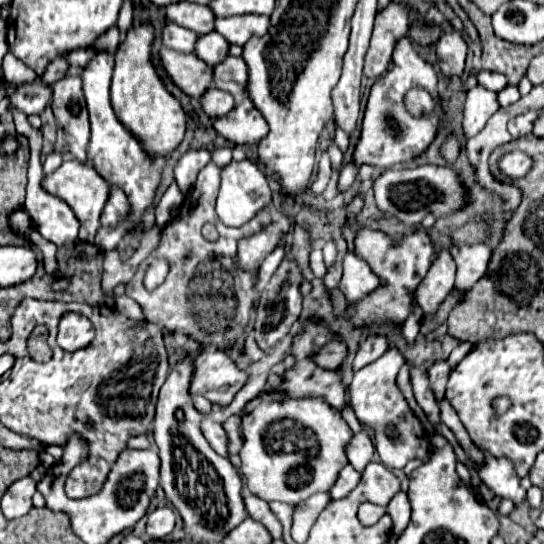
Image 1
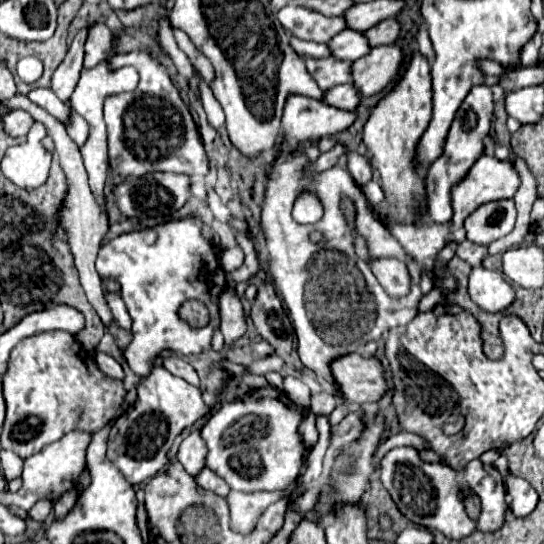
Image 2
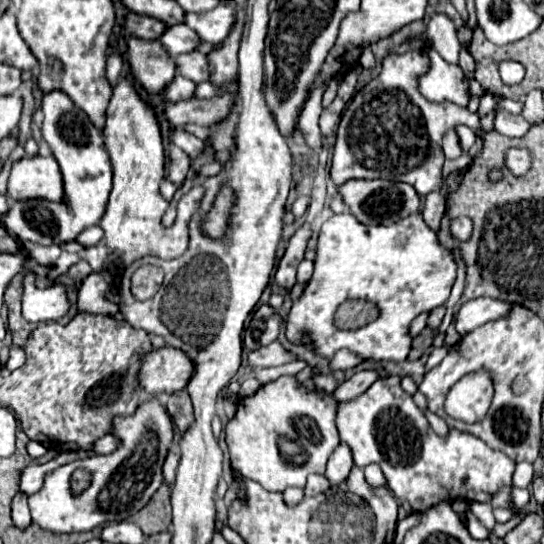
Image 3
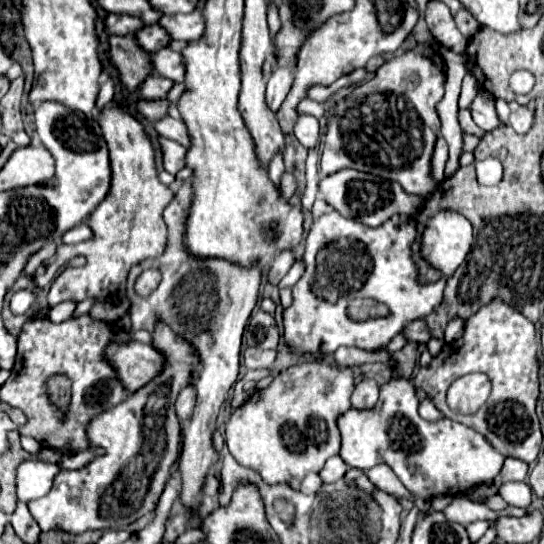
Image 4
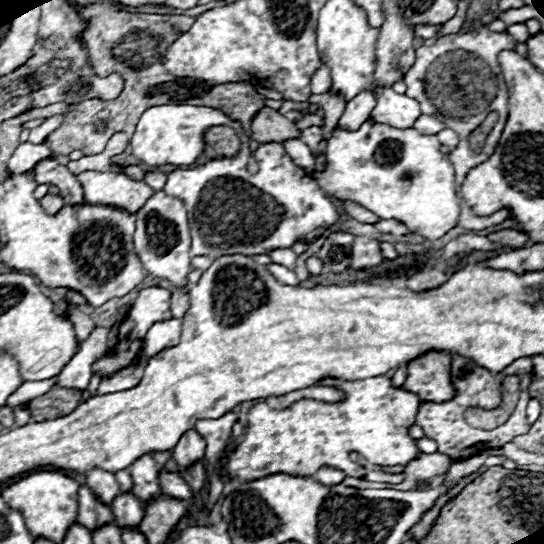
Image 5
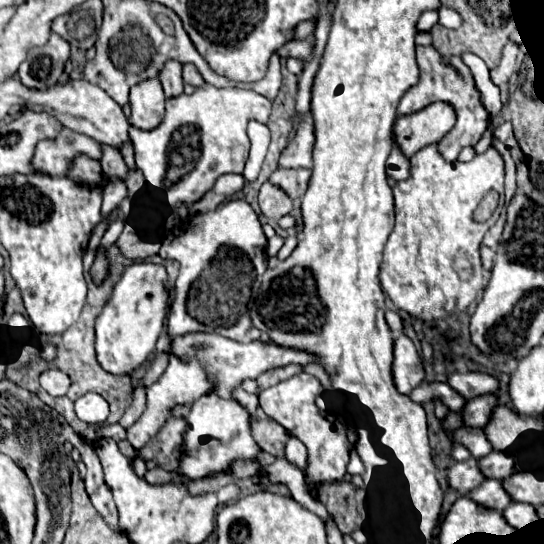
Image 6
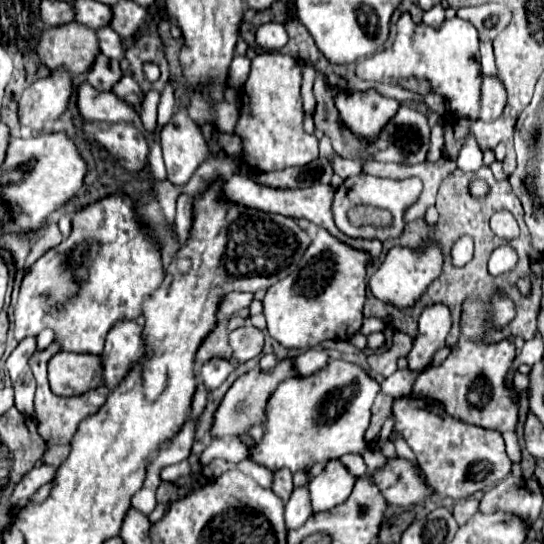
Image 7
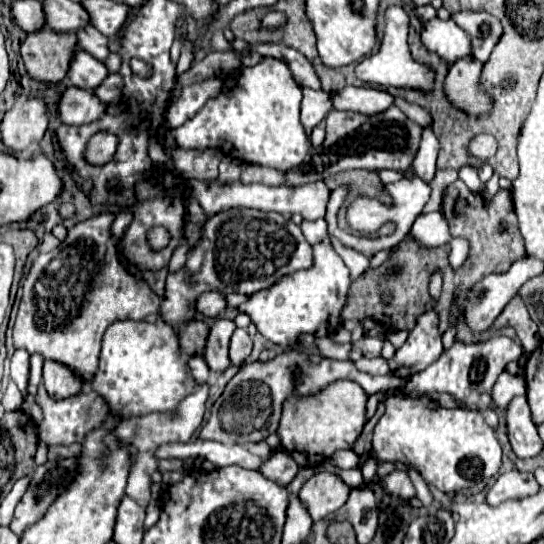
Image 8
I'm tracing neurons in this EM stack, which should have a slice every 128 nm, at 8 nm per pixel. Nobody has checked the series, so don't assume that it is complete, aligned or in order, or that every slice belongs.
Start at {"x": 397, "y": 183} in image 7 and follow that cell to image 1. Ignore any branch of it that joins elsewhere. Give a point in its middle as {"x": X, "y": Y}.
{"x": 481, "y": 104}

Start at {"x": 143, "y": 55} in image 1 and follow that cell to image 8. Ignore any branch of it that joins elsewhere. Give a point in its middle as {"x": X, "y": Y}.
{"x": 85, "y": 287}

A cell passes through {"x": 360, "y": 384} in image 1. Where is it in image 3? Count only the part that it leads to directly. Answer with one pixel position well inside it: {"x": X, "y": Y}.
{"x": 382, "y": 426}

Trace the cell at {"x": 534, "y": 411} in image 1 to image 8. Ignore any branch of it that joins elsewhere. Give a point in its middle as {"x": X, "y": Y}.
{"x": 468, "y": 372}

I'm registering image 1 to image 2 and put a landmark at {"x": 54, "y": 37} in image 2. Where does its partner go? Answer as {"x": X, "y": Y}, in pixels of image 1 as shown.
{"x": 489, "y": 37}

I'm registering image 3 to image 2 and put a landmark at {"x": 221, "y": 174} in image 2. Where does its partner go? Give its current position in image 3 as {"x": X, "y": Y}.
{"x": 327, "y": 181}

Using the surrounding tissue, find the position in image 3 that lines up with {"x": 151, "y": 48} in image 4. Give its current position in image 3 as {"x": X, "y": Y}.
{"x": 153, "y": 46}

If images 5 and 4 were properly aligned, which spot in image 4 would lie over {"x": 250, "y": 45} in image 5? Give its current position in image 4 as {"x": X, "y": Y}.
{"x": 483, "y": 360}

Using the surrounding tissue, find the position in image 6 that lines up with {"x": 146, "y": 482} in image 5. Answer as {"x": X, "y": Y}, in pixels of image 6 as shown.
{"x": 450, "y": 439}

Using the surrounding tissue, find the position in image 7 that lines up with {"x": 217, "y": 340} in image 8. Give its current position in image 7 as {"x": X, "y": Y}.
{"x": 217, "y": 339}

